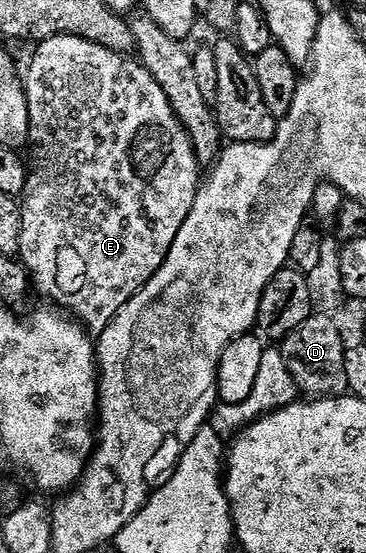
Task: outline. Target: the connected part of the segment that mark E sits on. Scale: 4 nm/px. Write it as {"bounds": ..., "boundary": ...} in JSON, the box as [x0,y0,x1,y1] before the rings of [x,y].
{"bounds":[17,35,200,337],"boundary":[[[71,35],[52,37],[37,44],[33,51],[30,68],[24,71],[30,122],[28,142],[30,176],[24,193],[20,196],[22,224],[17,258],[26,268],[26,274],[29,275],[35,292],[39,291],[44,298],[51,299],[46,301],[55,308],[69,313],[91,336],[97,337],[104,333],[104,329],[108,329],[112,317],[116,317],[116,313],[120,313],[120,309],[124,309],[124,305],[132,301],[134,294],[156,274],[160,265],[164,265],[172,249],[172,241],[176,241],[176,233],[180,233],[180,225],[184,225],[184,221],[188,221],[188,213],[192,213],[192,205],[196,201],[200,186],[200,175],[198,179],[200,164],[184,125],[180,125],[168,97],[164,97],[164,89],[156,85],[156,77],[152,77],[152,73],[148,73],[148,69],[143,67],[137,58],[117,55],[112,53],[112,49],[104,49],[104,45],[96,45],[92,41],[84,41]]]}

